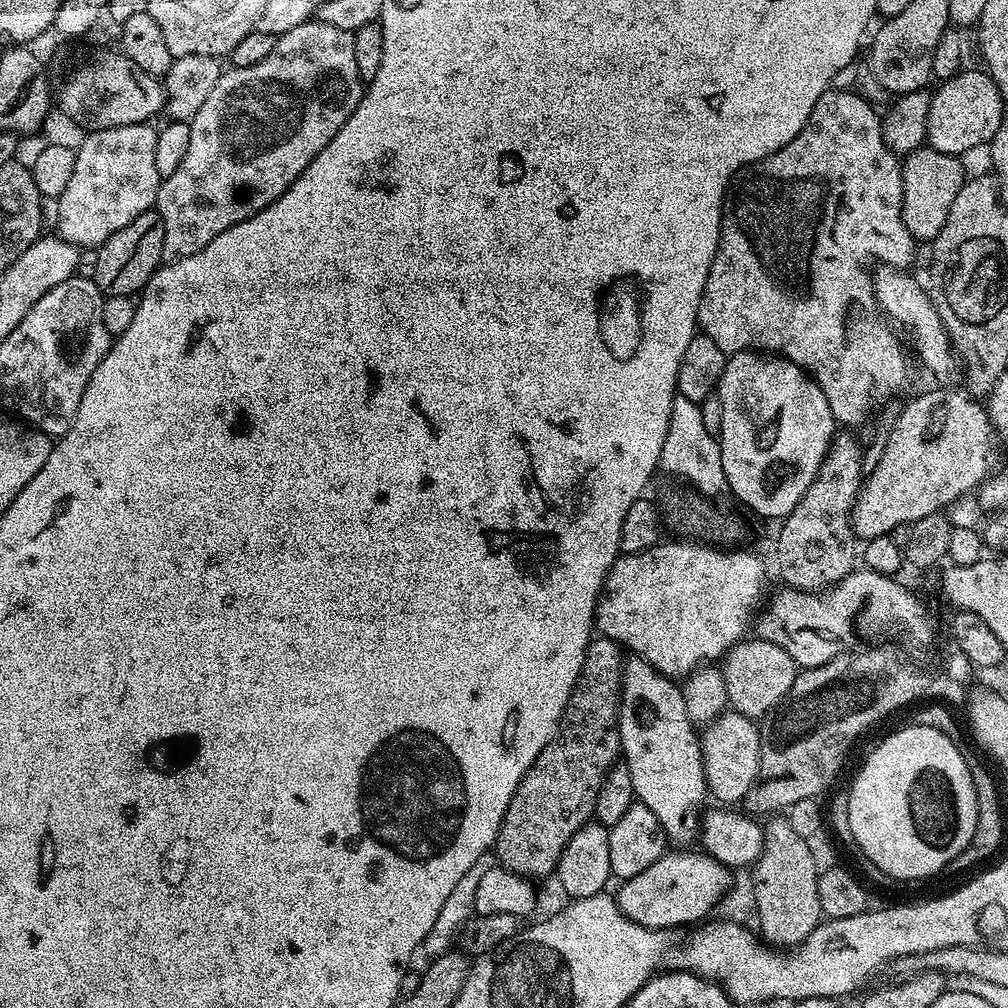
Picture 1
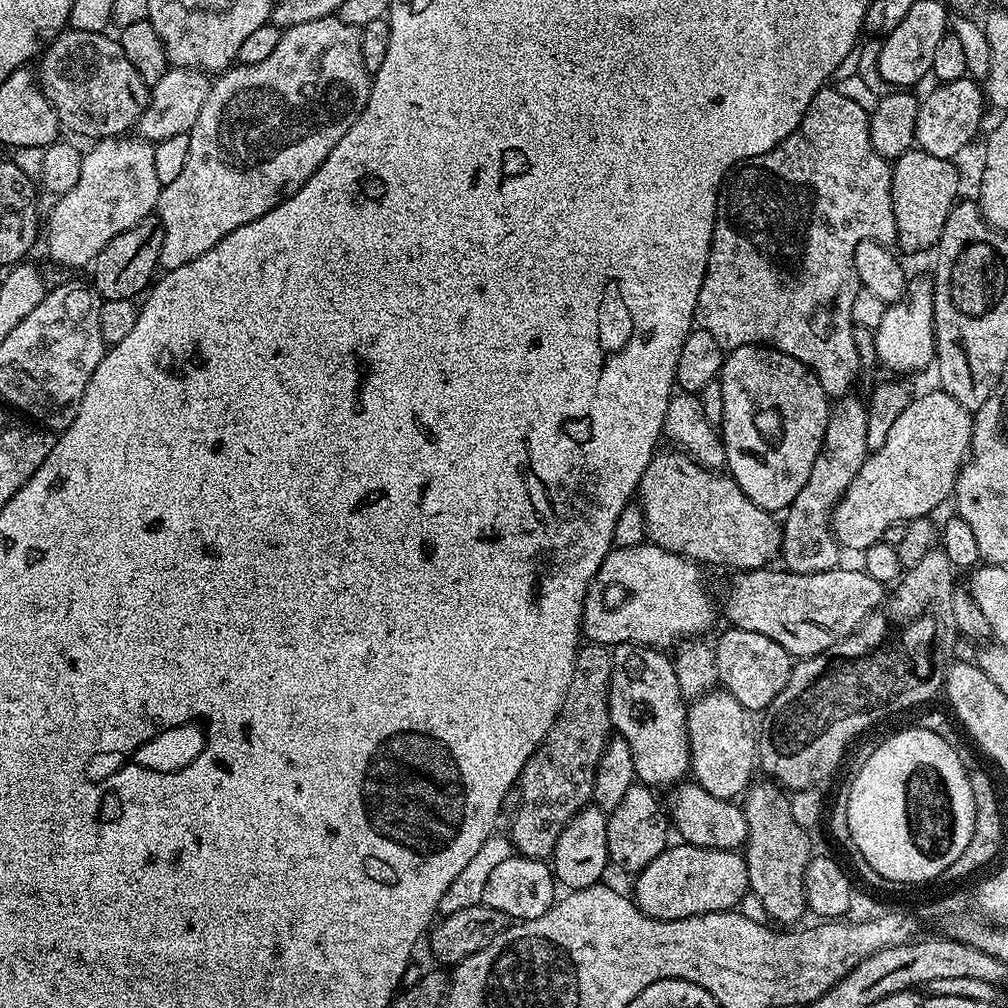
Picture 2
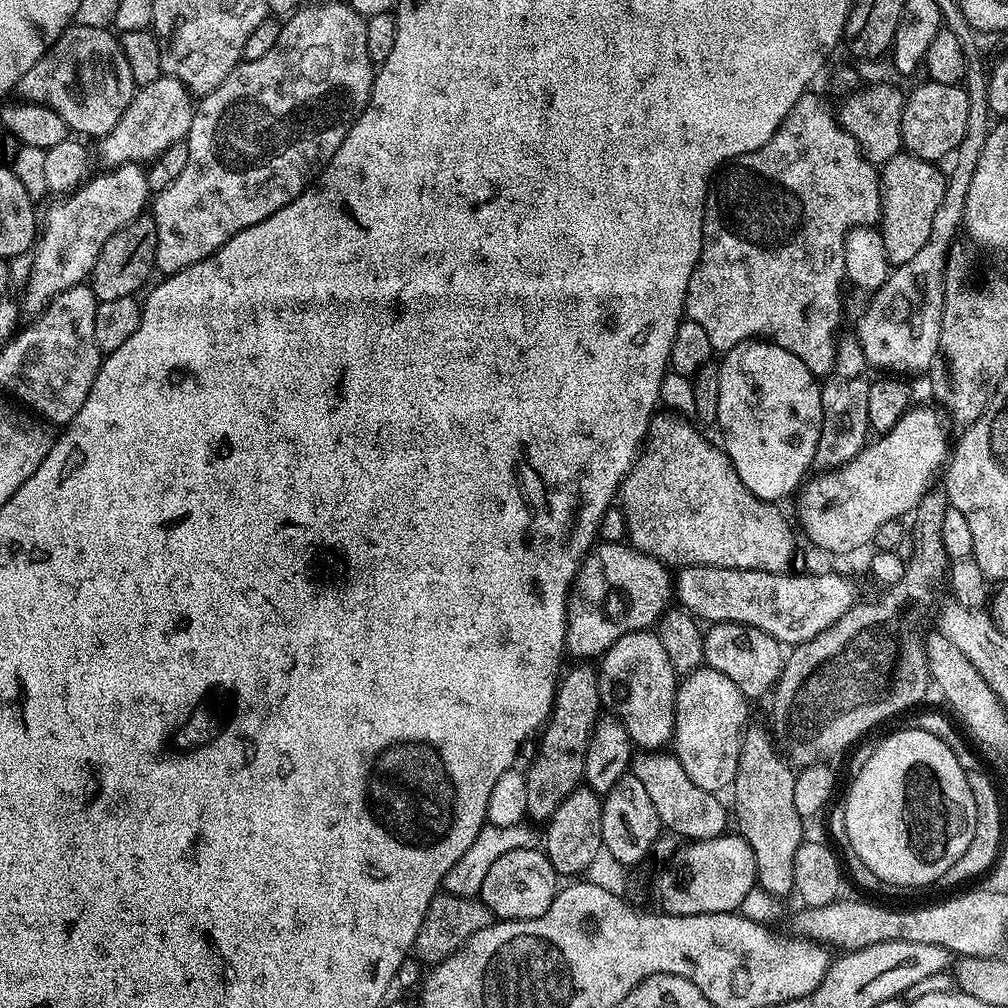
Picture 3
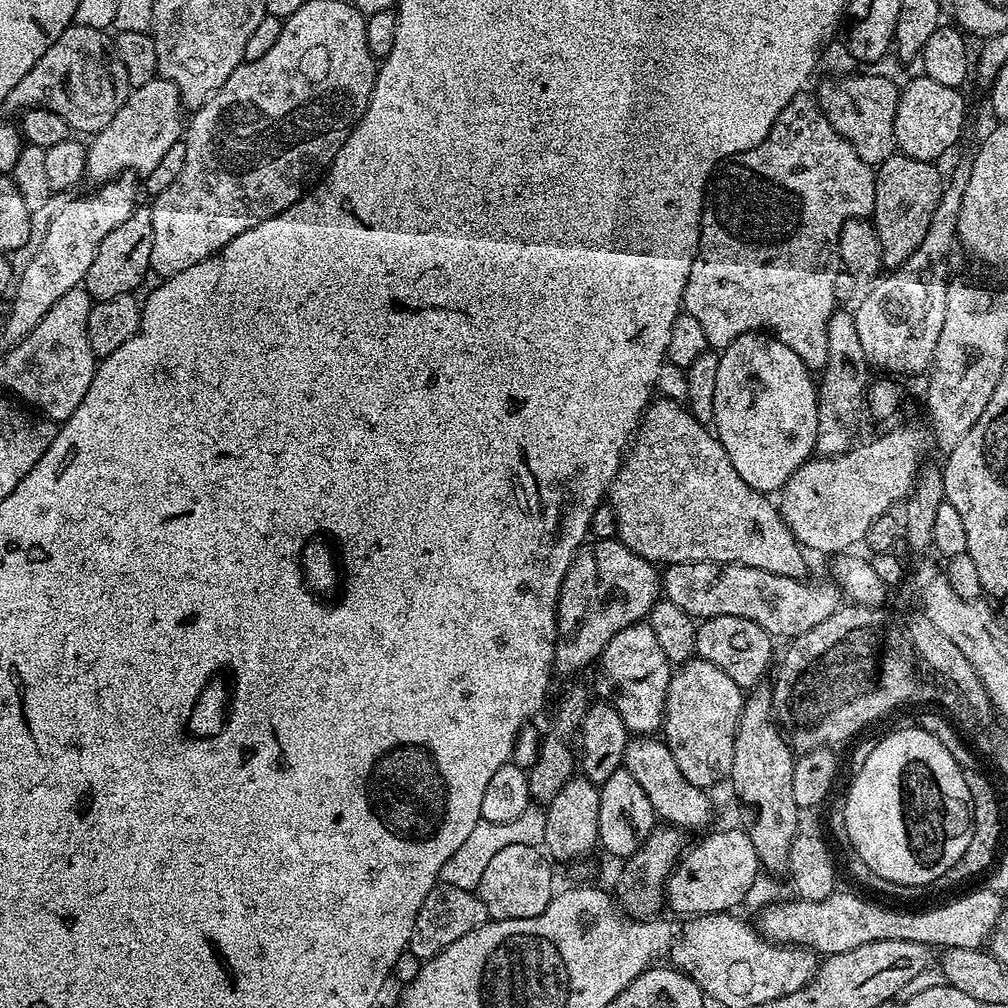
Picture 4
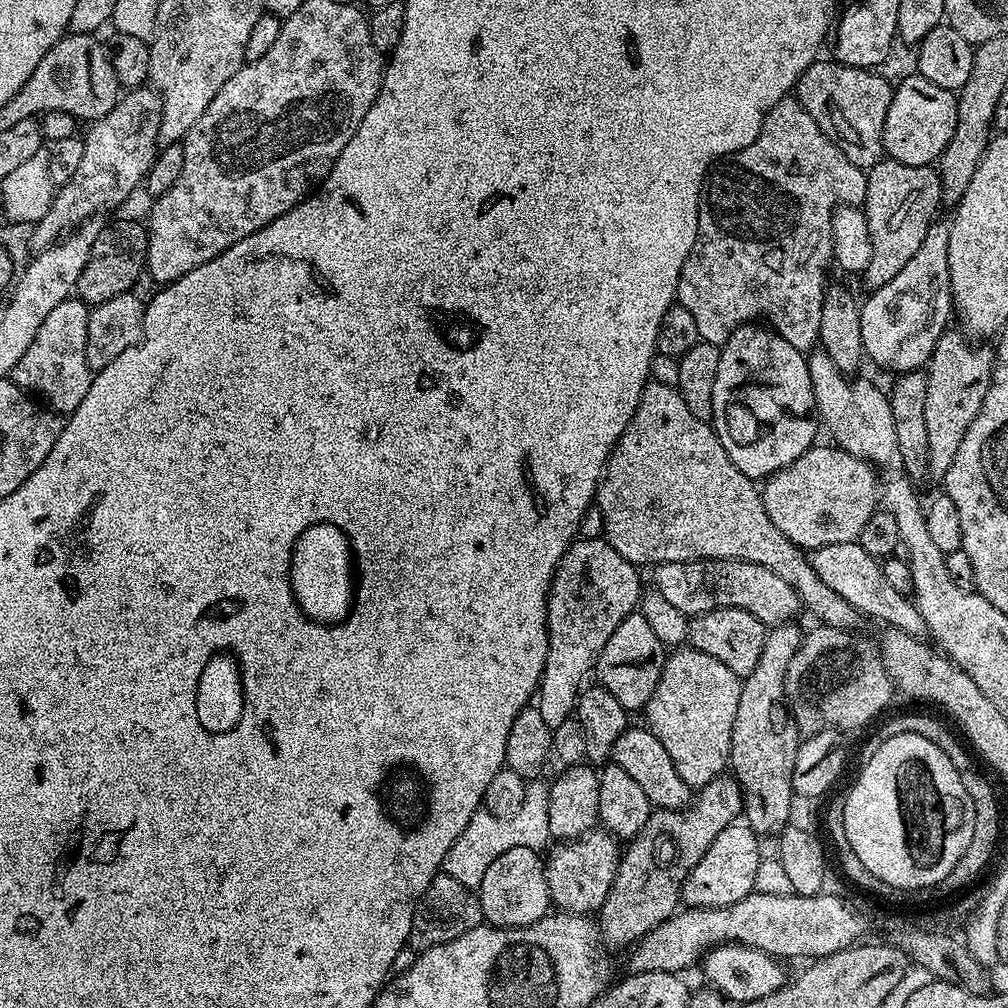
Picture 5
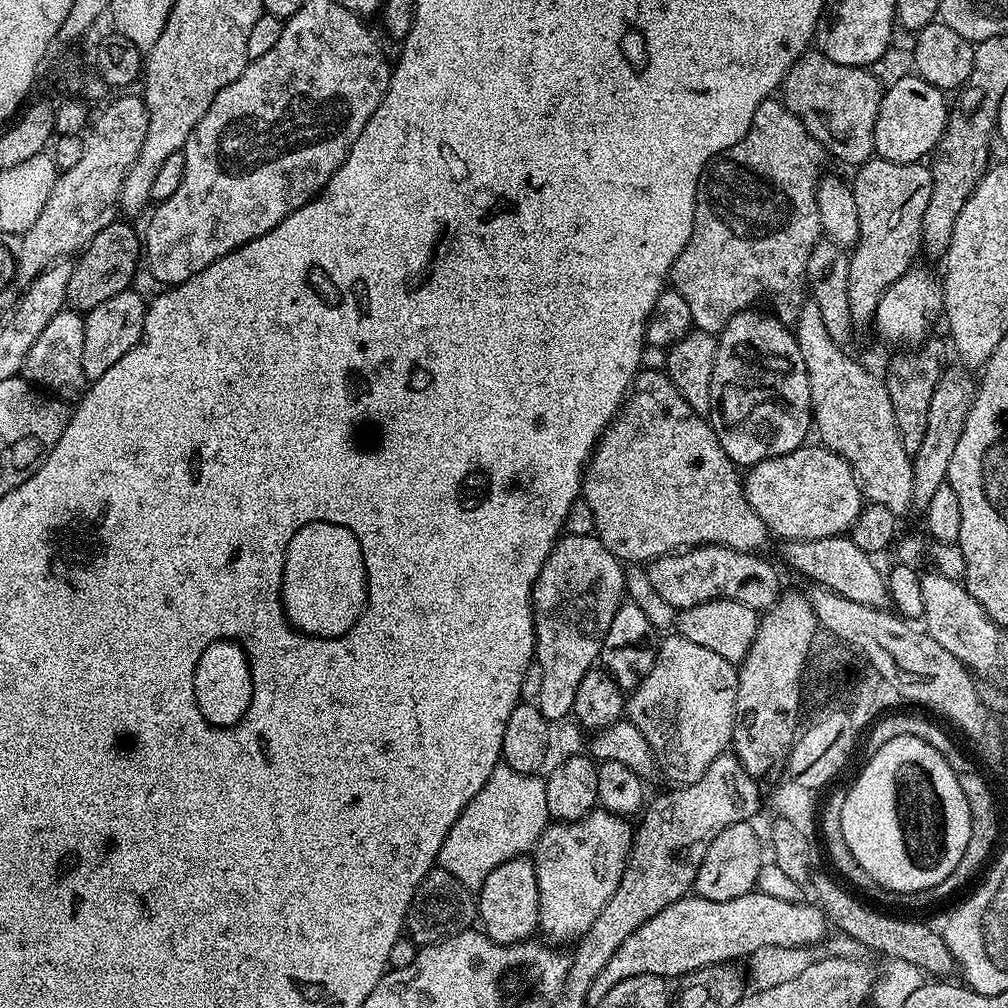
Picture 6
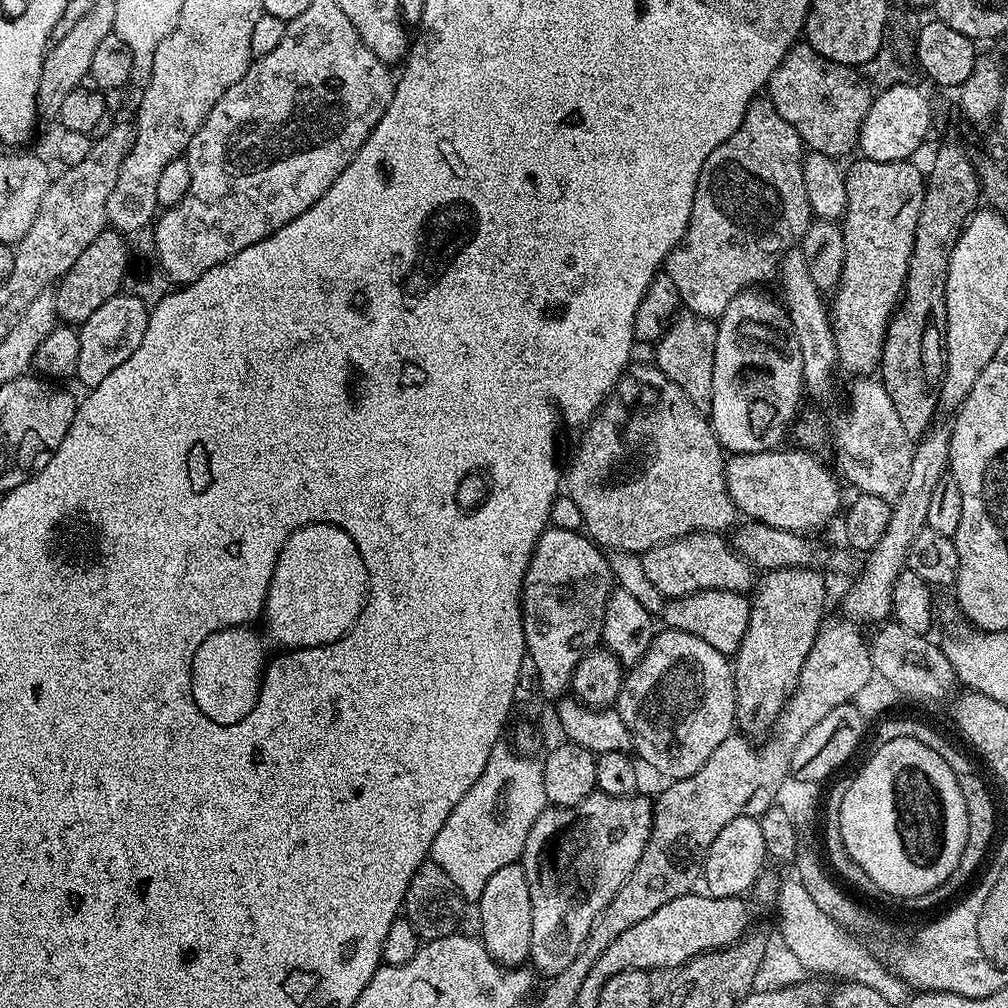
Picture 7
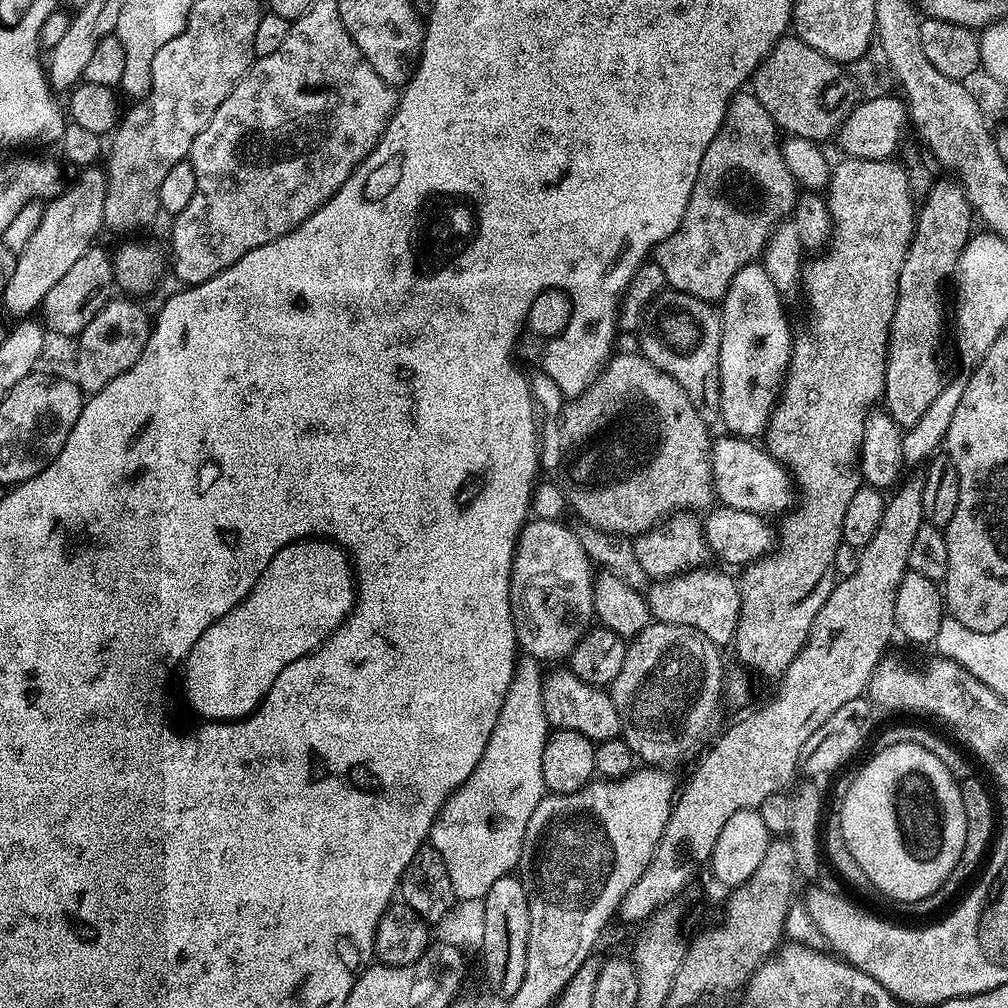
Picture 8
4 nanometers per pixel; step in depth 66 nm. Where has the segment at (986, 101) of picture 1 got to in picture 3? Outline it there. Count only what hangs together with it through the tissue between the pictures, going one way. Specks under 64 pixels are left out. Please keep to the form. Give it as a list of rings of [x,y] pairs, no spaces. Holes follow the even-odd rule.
[[[923,82],[911,93],[907,93],[904,102],[904,113],[902,114],[902,138],[904,139],[904,148],[911,152],[913,156],[940,162],[940,159],[951,157],[952,151],[962,142],[966,134],[966,118],[970,115],[970,98],[968,91],[960,84],[934,84]]]

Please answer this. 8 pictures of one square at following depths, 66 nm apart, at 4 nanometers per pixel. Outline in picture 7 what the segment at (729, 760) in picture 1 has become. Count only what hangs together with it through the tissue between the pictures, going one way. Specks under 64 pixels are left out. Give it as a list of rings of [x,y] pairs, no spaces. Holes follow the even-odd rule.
[[[664,628],[653,635],[650,646],[646,650],[646,654],[642,654],[640,661],[627,669],[624,685],[616,699],[614,710],[622,718],[622,722],[626,722],[626,730],[630,730],[635,755],[641,761],[644,759],[658,775],[665,776],[665,781],[681,780],[690,778],[690,774],[698,774],[698,770],[702,770],[702,766],[706,766],[706,758],[710,758],[710,754],[714,754],[714,750],[718,750],[718,746],[722,746],[722,742],[726,742],[726,738],[733,735],[737,723],[736,683],[732,677],[732,666],[733,661],[718,650],[714,650],[714,646],[710,646],[710,642],[702,642],[702,638],[698,638],[694,634],[686,634],[682,630]]]

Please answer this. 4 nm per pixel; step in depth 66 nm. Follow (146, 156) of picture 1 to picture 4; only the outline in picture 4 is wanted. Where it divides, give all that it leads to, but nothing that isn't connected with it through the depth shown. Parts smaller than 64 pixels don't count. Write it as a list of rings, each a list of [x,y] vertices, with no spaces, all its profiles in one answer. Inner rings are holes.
[[[121,174],[114,180],[101,183],[93,196],[68,200],[53,214],[40,240],[40,249],[29,258],[24,273],[21,276],[19,273],[15,281],[12,309],[4,322],[4,340],[8,346],[15,346],[25,340],[30,330],[42,322],[46,310],[50,310],[50,306],[62,298],[62,294],[83,285],[90,270],[90,262],[94,262],[94,254],[98,254],[98,246],[102,246],[102,238],[106,238],[114,226],[122,226],[122,222],[126,222],[126,218],[136,211],[138,184],[128,176],[131,175]]]

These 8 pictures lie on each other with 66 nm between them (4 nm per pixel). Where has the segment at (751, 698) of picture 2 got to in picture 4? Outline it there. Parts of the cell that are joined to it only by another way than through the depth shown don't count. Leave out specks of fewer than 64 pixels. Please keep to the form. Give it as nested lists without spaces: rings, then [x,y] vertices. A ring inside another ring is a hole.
[[[719,616],[701,620],[696,626],[696,656],[730,674],[730,678],[734,678],[742,690],[755,689],[763,681],[760,679],[767,674],[768,667],[770,672],[774,664],[772,644],[774,637],[758,626],[758,622],[750,622],[746,618]]]

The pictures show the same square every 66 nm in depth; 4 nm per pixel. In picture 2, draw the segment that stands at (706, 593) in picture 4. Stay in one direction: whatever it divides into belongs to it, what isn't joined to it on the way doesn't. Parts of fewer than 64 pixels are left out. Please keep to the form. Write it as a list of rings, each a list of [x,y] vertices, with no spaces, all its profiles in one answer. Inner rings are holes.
[[[837,566],[818,574],[798,574],[787,570],[775,572],[775,567],[753,568],[735,573],[732,585],[724,596],[724,612],[728,615],[727,623],[733,628],[754,630],[754,634],[766,634],[774,638],[793,658],[813,656],[830,646],[834,646],[842,636],[849,636],[856,631],[865,618],[877,611],[886,599],[885,585],[874,582],[870,574],[859,567],[844,568]]]

